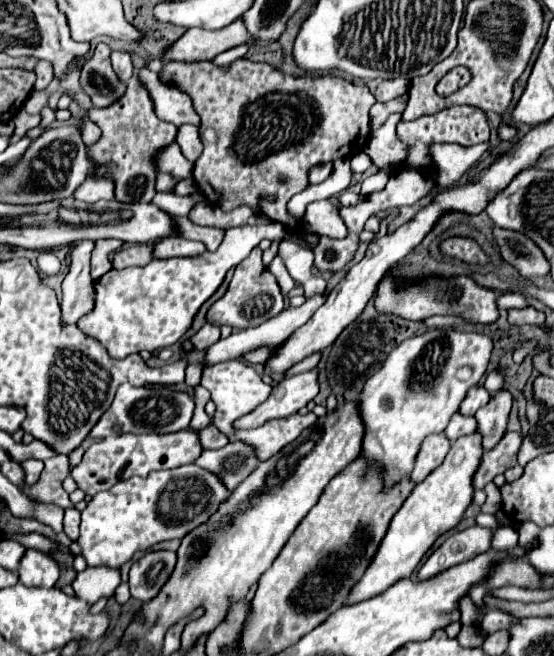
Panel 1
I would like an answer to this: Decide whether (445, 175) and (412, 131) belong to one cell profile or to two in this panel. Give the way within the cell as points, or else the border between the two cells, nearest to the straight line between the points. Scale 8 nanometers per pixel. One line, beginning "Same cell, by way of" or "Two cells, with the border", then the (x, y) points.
Two cells, with the border (429, 164), (428, 147), (430, 147), (431, 144), (451, 143), (458, 144), (460, 145), (460, 147), (471, 147), (489, 141)

